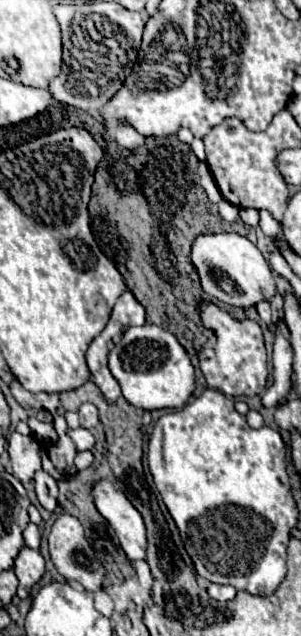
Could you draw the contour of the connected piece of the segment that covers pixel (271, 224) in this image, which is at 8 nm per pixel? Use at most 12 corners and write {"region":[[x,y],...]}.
{"region":[[258,210],[260,228],[270,238],[284,238],[282,226],[266,210]]}

